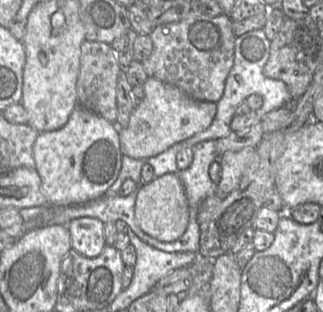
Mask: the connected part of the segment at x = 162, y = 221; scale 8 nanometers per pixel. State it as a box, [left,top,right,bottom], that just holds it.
[135,173,190,242]

